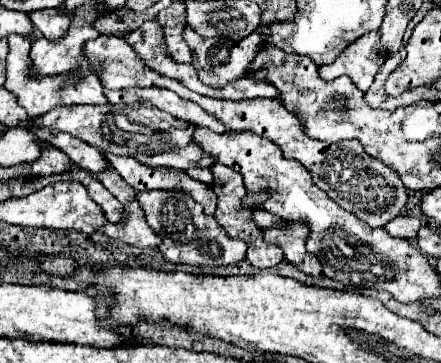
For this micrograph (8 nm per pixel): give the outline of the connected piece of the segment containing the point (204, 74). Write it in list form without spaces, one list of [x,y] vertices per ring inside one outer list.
[[[185,27],[183,35],[185,35],[185,41],[187,41],[187,45],[191,47],[191,53],[193,53],[193,67],[197,69],[201,83],[209,85],[209,87],[225,87],[231,81],[241,79],[247,73],[247,69],[253,63],[257,51],[263,45],[263,39],[257,31],[251,33],[249,37],[241,39],[241,41],[227,41],[227,39],[217,39],[217,37],[211,37],[211,39],[197,37],[197,33],[191,31],[191,27]]]

